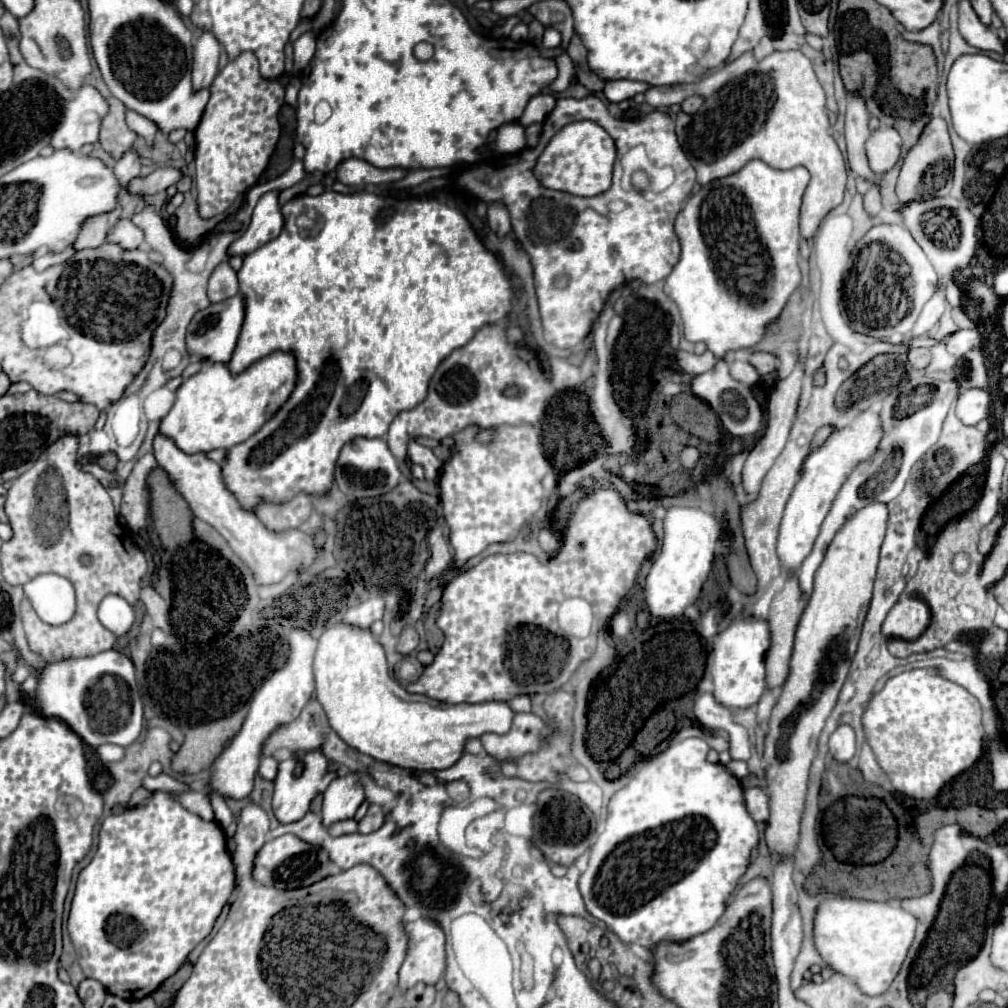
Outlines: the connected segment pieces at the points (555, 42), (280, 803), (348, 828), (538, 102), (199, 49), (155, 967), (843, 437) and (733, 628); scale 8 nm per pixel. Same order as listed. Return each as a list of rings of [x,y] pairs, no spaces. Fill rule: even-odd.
[[[546,28],[546,32],[544,32],[544,40],[542,40],[542,46],[544,46],[544,48],[558,48],[560,42],[562,42],[560,32],[554,30],[554,28]]]
[[[316,750],[316,752],[308,752],[300,758],[304,762],[304,774],[300,778],[294,778],[292,776],[292,770],[296,766],[296,758],[288,758],[284,762],[280,762],[280,770],[278,770],[278,776],[276,776],[276,782],[274,782],[274,788],[276,788],[276,796],[272,800],[272,808],[274,808],[274,816],[280,824],[290,824],[290,822],[298,822],[304,818],[304,814],[308,812],[308,804],[318,796],[322,794],[330,782],[336,778],[336,774],[330,774],[326,768],[328,768],[328,758]]]
[[[340,820],[340,822],[334,822],[332,826],[328,826],[328,832],[332,836],[352,834],[352,832],[356,832],[356,820]]]
[[[536,94],[534,98],[530,98],[530,104],[526,104],[526,110],[520,118],[520,124],[528,126],[534,122],[542,122],[550,114],[554,104],[556,104],[556,98],[552,94]]]
[[[204,32],[194,48],[194,66],[192,66],[192,86],[194,90],[210,88],[218,74],[218,58],[220,58],[220,44],[210,34]]]
[[[158,790],[146,806],[106,816],[98,852],[78,876],[68,918],[68,934],[84,974],[128,1002],[136,996],[138,1000],[150,996],[166,978],[176,974],[188,954],[212,932],[216,918],[228,904],[234,882],[236,874],[226,852],[224,830],[216,822],[204,822],[188,812],[172,794]]]
[[[864,412],[856,420],[852,420],[848,426],[834,432],[824,446],[820,446],[816,452],[808,454],[802,466],[802,476],[796,482],[796,488],[784,508],[780,534],[778,534],[778,558],[786,574],[796,574],[804,562],[804,558],[812,552],[814,540],[820,532],[820,526],[830,512],[832,500],[836,498],[836,492],[842,488],[850,472],[856,464],[870,458],[876,452],[876,446],[882,438],[880,428],[880,414],[878,412]]]
[[[736,616],[724,632],[714,640],[714,696],[728,708],[750,708],[758,704],[766,688],[766,650],[770,648],[770,636],[764,636],[764,620]]]

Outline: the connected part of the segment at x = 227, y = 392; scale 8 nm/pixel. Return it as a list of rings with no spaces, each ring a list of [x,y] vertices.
[[[282,350],[260,358],[236,376],[232,376],[226,364],[210,362],[178,388],[176,402],[164,416],[160,432],[172,438],[178,448],[188,454],[210,452],[216,448],[230,450],[256,434],[264,422],[268,422],[286,404],[296,386],[296,376],[294,352]]]

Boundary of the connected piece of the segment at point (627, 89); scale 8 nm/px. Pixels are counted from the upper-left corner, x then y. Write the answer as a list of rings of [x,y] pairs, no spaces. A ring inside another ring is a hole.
[[[614,80],[614,82],[606,82],[604,86],[604,94],[610,102],[622,102],[622,100],[630,100],[634,94],[638,92],[646,92],[650,86],[646,82],[630,82],[630,80]]]

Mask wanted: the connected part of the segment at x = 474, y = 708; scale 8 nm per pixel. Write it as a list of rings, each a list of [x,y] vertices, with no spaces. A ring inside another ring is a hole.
[[[336,622],[332,624],[330,628],[326,628],[322,632],[322,636],[318,638],[318,646],[316,646],[316,654],[314,654],[314,678],[316,678],[316,698],[318,702],[322,704],[326,716],[328,716],[328,722],[330,726],[334,728],[334,732],[352,748],[360,750],[362,754],[368,754],[376,760],[382,760],[382,762],[388,762],[388,764],[394,764],[394,766],[400,766],[400,768],[408,768],[408,770],[442,770],[442,768],[448,768],[452,766],[462,754],[464,754],[464,742],[468,738],[480,738],[482,734],[486,732],[496,732],[496,734],[506,734],[512,726],[512,716],[514,712],[510,710],[510,706],[506,702],[482,702],[482,704],[446,704],[446,702],[438,702],[438,700],[432,700],[432,698],[426,698],[426,696],[420,696],[420,694],[410,694],[406,692],[396,678],[390,676],[390,670],[388,670],[388,662],[386,662],[386,654],[384,654],[384,648],[382,644],[378,642],[378,638],[368,630],[368,628],[358,628],[354,624],[346,624],[346,622]]]

